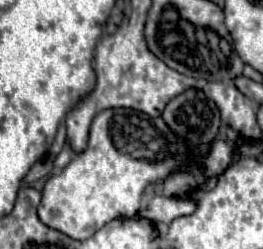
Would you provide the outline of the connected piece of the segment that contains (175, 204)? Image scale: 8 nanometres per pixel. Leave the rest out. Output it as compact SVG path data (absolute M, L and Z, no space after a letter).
M154 196L150 198L138 216L150 218L160 224L170 224L174 218L180 216L190 216L196 210L196 200L194 198L164 198L164 196Z

